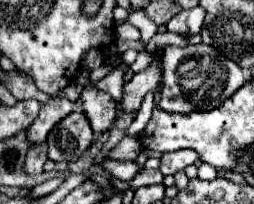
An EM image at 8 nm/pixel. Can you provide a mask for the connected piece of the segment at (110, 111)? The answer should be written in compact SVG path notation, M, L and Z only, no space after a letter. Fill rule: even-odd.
M86 85L84 91L80 93L80 99L82 99L82 107L84 107L84 115L88 117L94 133L102 133L102 131L108 131L114 121L116 121L116 101L100 91L96 85Z

